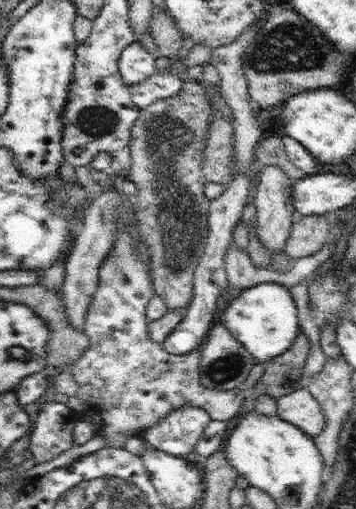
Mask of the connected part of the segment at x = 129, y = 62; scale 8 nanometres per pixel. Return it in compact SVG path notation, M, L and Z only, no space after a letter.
M140 42L128 45L119 58L119 73L127 85L138 84L153 76L156 69L155 54L148 53L148 49Z

